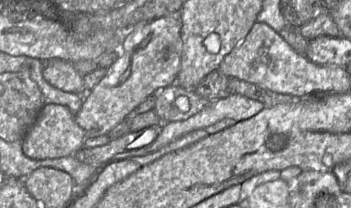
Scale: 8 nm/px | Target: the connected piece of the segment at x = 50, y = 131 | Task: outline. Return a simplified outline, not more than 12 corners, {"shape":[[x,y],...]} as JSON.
{"shape":[[44,104],[21,140],[32,159],[75,155],[86,135],[75,115]]}

